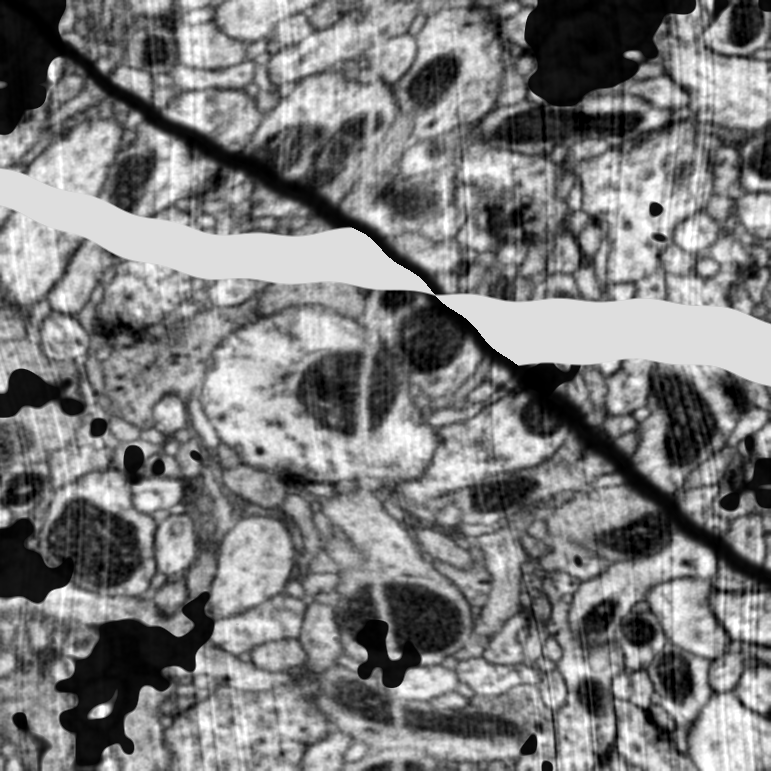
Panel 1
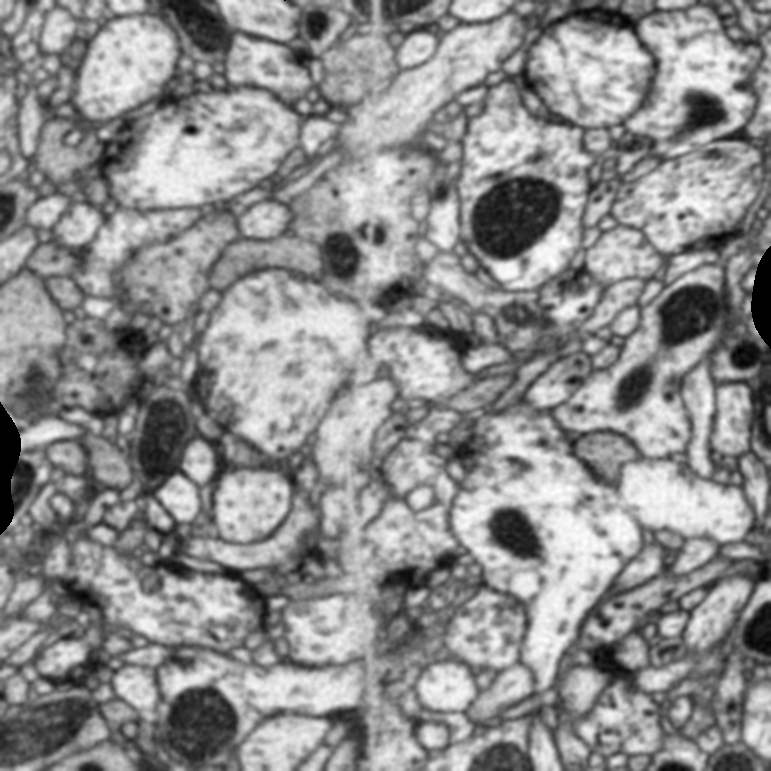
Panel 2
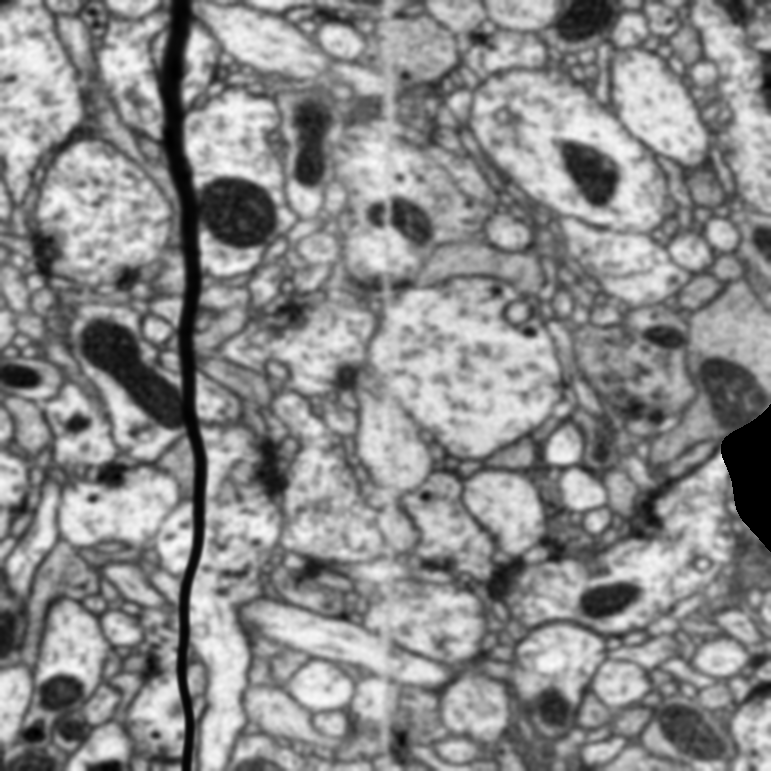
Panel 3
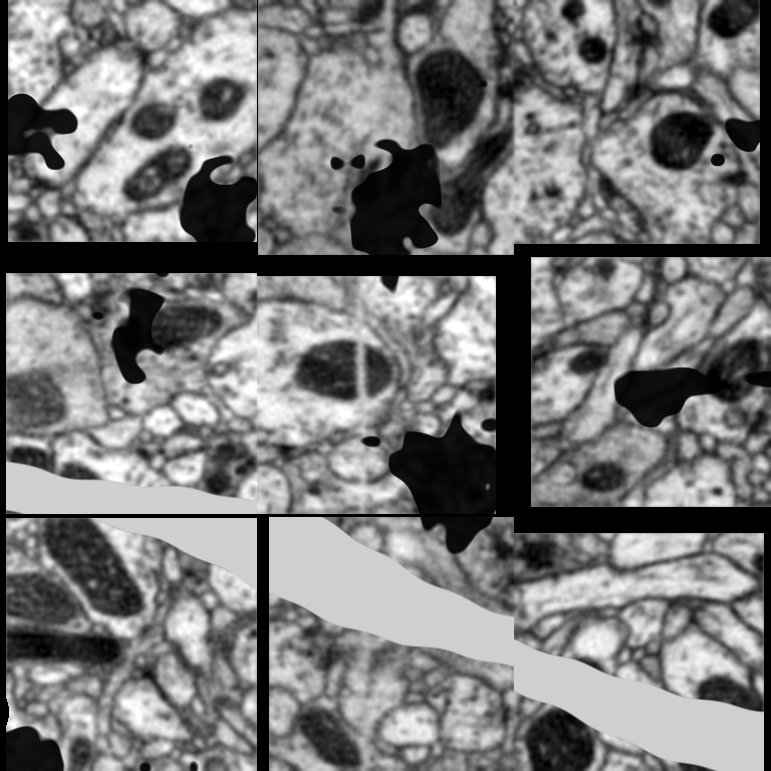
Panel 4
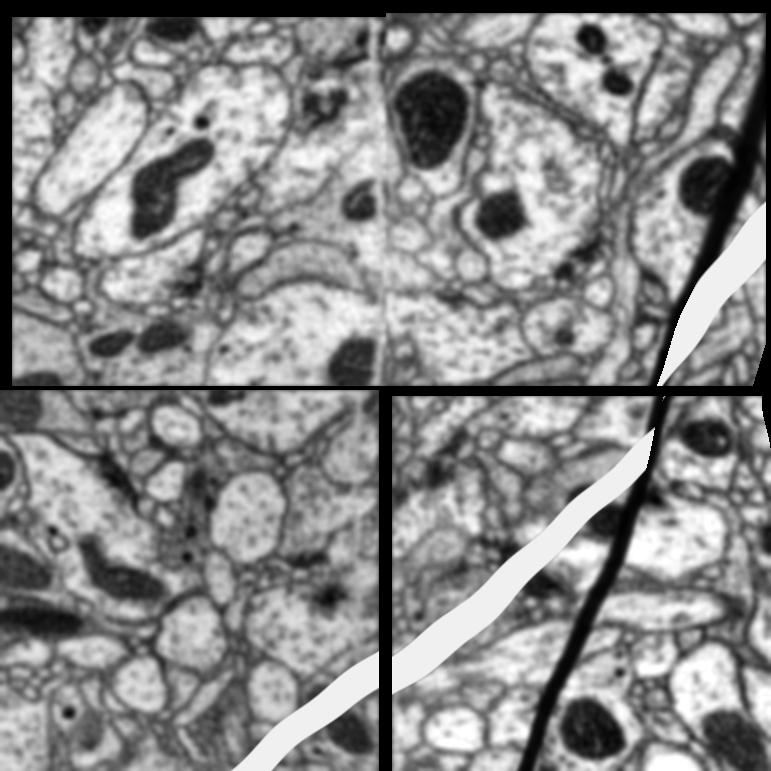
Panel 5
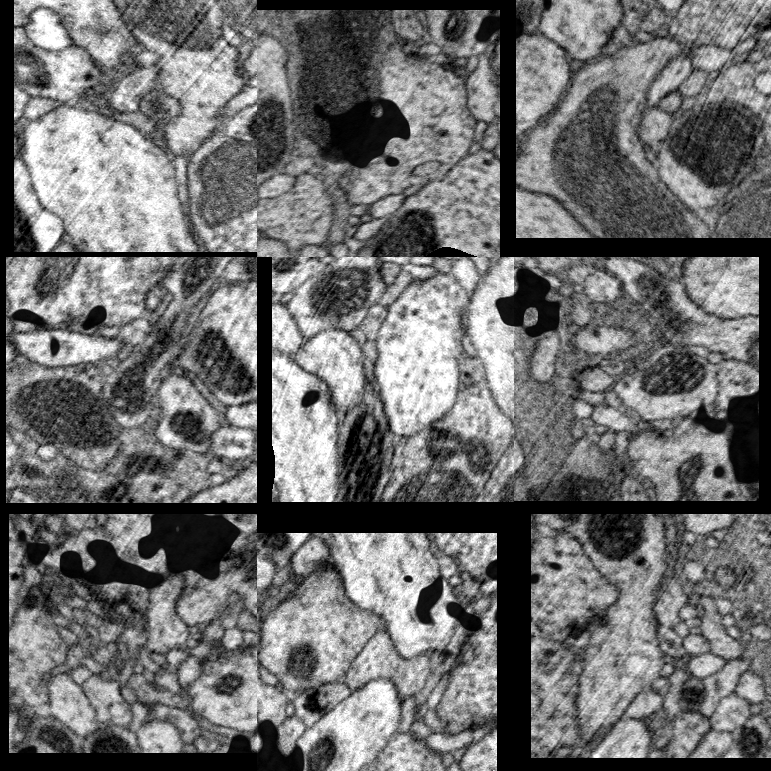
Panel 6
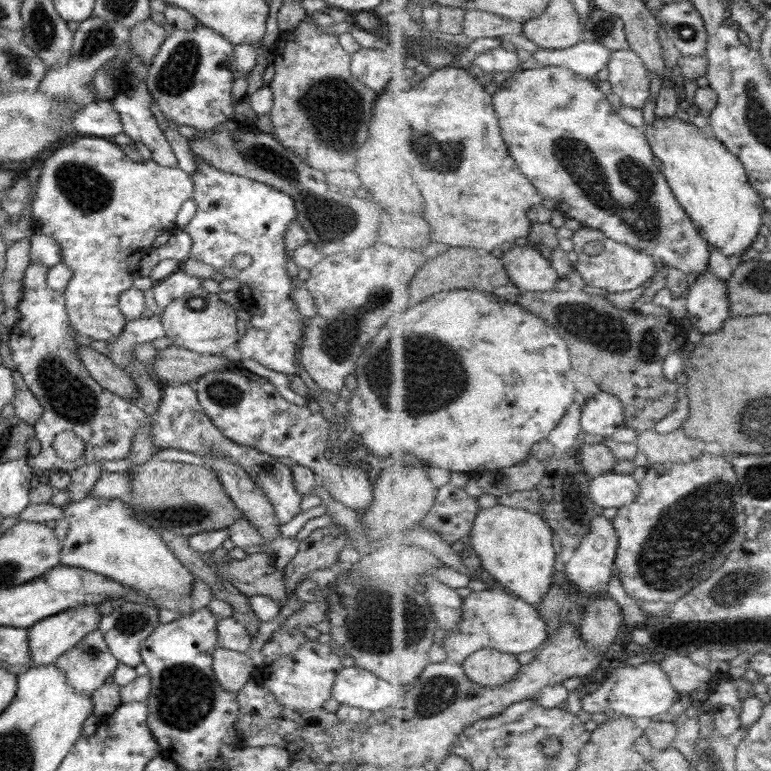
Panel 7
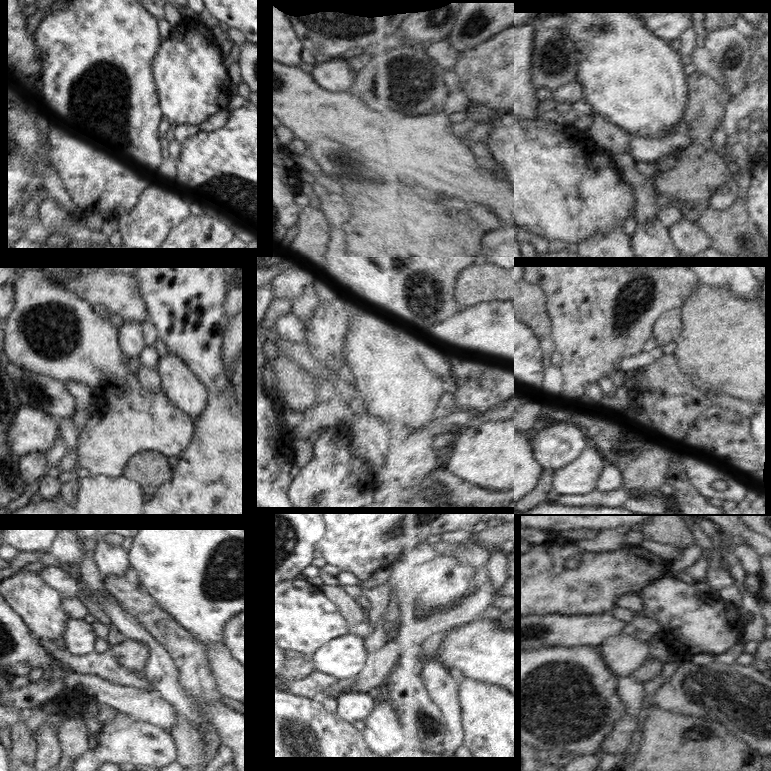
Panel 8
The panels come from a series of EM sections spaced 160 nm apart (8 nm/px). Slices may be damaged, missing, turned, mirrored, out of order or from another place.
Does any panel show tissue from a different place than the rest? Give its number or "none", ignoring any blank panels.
6

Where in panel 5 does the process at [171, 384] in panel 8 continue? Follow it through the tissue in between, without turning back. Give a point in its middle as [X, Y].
[533, 412]

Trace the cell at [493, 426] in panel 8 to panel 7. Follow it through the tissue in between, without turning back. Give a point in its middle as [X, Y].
[518, 549]

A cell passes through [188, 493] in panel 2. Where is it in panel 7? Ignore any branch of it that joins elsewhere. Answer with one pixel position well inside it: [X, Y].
[615, 490]

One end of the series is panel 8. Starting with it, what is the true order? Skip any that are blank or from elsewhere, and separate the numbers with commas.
8, 2, 3, 5, 4, 7, 1

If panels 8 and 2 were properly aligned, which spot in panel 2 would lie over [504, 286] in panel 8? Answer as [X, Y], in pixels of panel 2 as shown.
[268, 251]

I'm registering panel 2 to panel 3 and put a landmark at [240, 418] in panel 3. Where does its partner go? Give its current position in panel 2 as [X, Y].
[502, 418]

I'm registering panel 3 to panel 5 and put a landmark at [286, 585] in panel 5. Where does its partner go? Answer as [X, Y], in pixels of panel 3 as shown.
[465, 588]

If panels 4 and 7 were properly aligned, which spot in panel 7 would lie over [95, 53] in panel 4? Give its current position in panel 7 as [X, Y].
[681, 102]

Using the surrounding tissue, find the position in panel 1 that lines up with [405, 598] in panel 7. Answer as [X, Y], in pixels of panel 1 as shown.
[372, 600]

